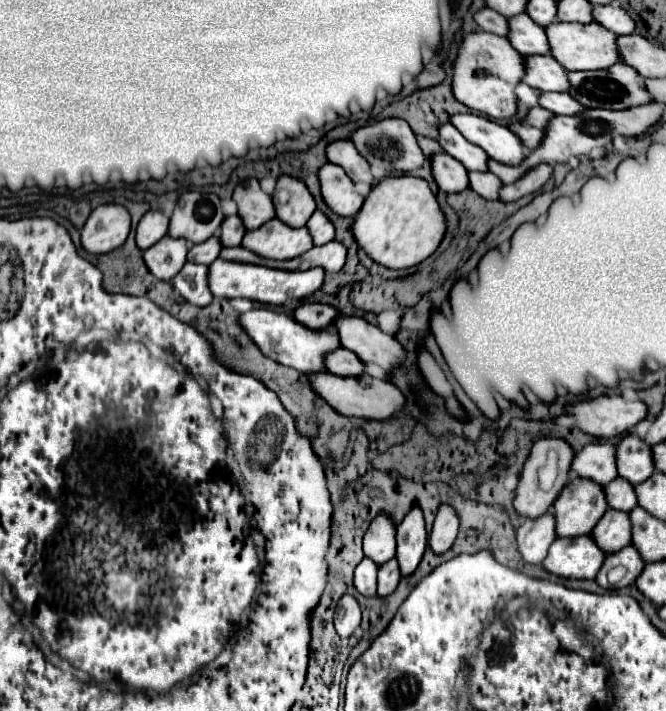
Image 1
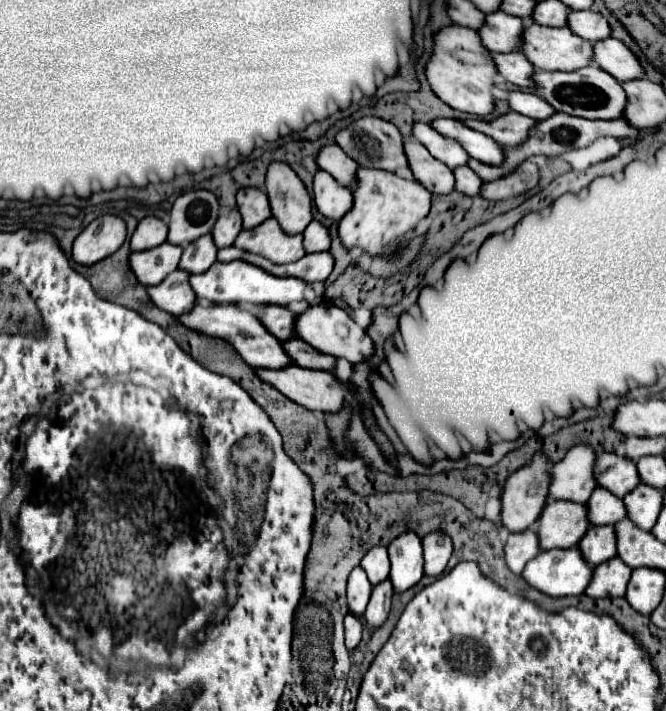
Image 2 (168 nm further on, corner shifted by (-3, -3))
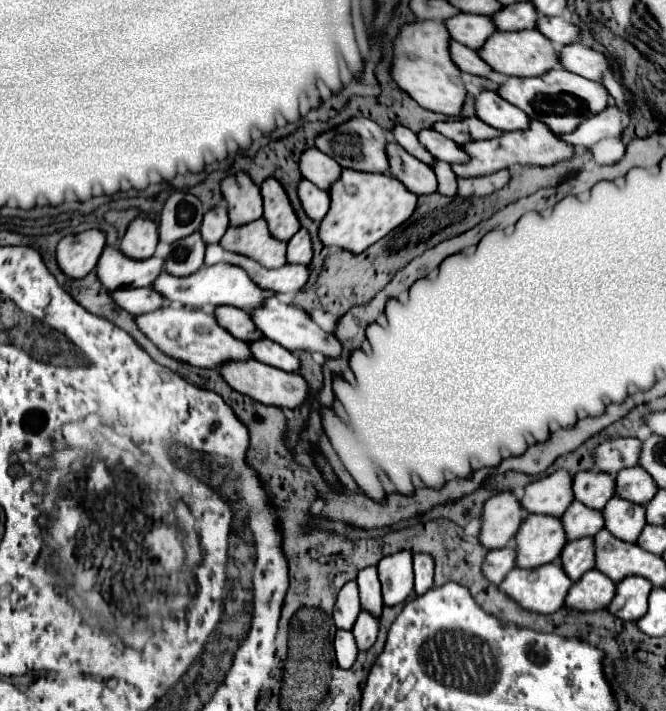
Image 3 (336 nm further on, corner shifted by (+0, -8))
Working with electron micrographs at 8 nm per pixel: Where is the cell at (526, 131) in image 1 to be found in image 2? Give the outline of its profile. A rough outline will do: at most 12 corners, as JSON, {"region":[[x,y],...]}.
{"region":[[514,111],[494,121],[462,121],[502,147],[526,141],[534,119]]}

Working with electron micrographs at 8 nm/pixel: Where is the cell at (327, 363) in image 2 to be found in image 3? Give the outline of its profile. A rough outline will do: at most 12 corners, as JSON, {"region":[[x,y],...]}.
{"region":[[251,342],[255,360],[285,372],[299,372],[301,360],[281,344]]}

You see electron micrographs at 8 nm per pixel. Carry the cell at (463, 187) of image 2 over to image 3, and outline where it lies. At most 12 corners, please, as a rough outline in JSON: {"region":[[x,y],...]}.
{"region":[[437,160],[433,164],[437,192],[457,194],[457,176],[451,164]]}

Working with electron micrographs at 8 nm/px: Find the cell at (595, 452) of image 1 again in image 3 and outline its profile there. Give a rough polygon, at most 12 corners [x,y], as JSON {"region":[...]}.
{"region":[[557,470],[527,484],[521,504],[531,514],[563,516],[573,476]]}

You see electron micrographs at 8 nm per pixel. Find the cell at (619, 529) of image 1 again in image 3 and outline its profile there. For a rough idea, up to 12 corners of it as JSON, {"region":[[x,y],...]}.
{"region":[[593,538],[571,540],[561,552],[575,580],[595,568]]}

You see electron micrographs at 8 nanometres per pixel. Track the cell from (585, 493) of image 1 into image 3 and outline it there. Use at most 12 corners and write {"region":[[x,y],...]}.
{"region":[[529,514],[515,540],[519,568],[557,560],[561,518]]}

